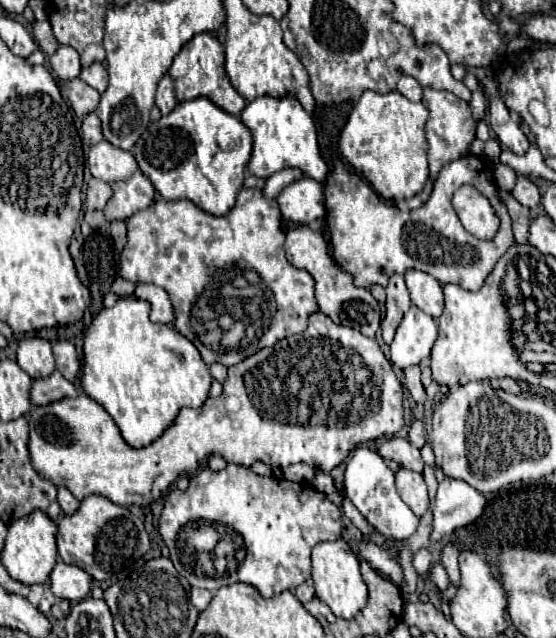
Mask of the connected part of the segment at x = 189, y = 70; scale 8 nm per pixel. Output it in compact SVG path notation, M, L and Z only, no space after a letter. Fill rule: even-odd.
M205 32L195 36L175 58L171 70L169 70L173 82L175 82L175 90L177 90L177 100L179 102L187 102L193 98L209 98L213 104L217 104L221 110L239 116L245 108L245 98L231 86L227 74L225 74L225 52L223 46L219 44L219 40Z

